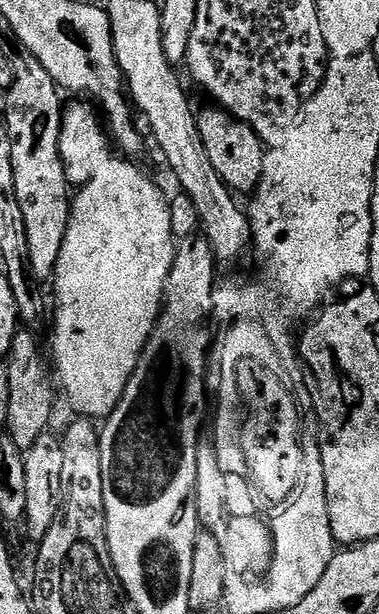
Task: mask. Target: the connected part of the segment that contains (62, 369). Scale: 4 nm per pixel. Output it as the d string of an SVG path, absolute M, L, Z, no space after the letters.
M108 158L96 167L95 173L93 174L93 178L88 184L82 185L78 189L79 193L74 193L72 202L71 202L71 217L69 218L69 222L67 223L67 233L65 234L65 242L61 246L61 258L57 258L57 266L55 267L55 275L53 277L53 285L55 284L55 296L53 292L53 300L57 305L57 311L53 316L53 325L55 324L55 364L54 367L57 369L57 380L61 385L63 383L63 388L67 391L67 396L72 400L73 403L76 404L77 407L80 408L82 415L87 418L100 418L99 416L107 416L111 411L114 410L115 407L119 404L119 399L123 396L123 391L127 388L127 383L131 380L131 375L135 372L135 367L139 364L139 356L140 356L140 364L141 357L144 355L147 341L150 340L152 332L155 331L155 322L159 319L159 313L161 311L161 305L165 299L165 293L167 291L167 279L171 277L171 267L175 265L175 253L177 251L177 239L175 240L175 236L177 237L177 229L171 219L171 205L169 203L168 197L163 197L163 192L158 188L157 185L154 184L153 181L150 180L149 177L146 176L145 173L142 172L141 169L135 165L135 162L132 162L130 159L122 158L123 160L114 160L114 158Z

